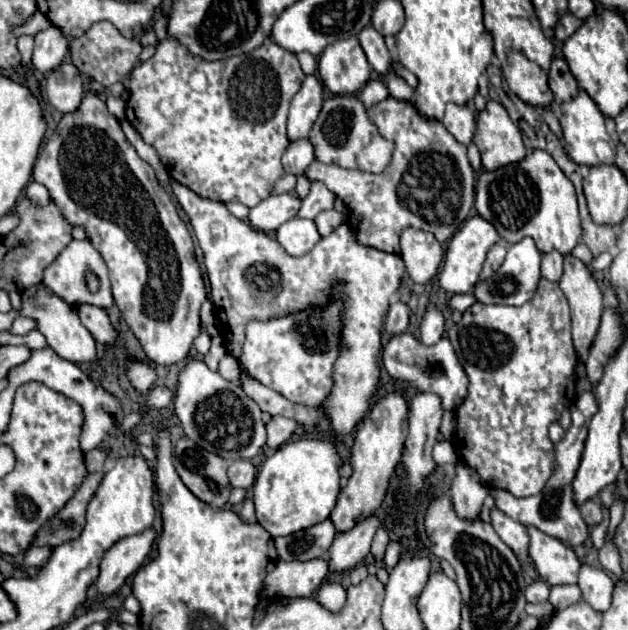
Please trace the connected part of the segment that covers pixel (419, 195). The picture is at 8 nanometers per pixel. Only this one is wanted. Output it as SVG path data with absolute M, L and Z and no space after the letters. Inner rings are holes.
M388 97L368 109L368 117L378 127L380 135L384 139L394 141L394 153L390 165L382 173L368 173L368 171L356 171L356 169L344 169L334 163L320 163L314 159L310 167L306 169L306 177L318 179L326 183L326 187L344 201L348 207L348 225L352 227L358 243L366 247L374 247L386 253L400 253L400 235L404 227L422 229L428 233L434 233L434 237L442 243L446 243L468 219L472 207L474 207L474 171L466 157L466 147L460 145L440 121L428 121L424 119L410 103L398 101L394 97Z

